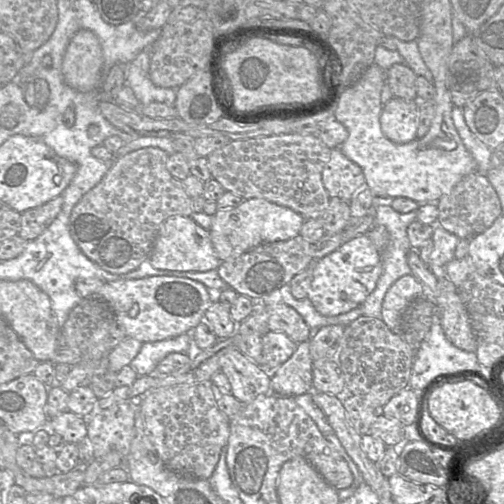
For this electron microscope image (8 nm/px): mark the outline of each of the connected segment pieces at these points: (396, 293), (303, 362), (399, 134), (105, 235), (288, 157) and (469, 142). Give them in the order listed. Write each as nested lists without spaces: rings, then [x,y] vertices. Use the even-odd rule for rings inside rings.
[[[411,274],[400,277],[392,284],[384,296],[380,319],[392,332],[401,334],[403,317],[410,304],[419,297],[422,297],[422,288],[417,280]]]
[[[309,341],[300,342],[293,355],[271,373],[271,391],[277,396],[295,397],[312,391],[313,360]]]
[[[393,97],[383,105],[380,124],[385,137],[394,143],[405,144],[417,139],[418,101]]]
[[[145,147],[114,159],[101,181],[74,206],[70,234],[81,252],[111,274],[126,274],[147,261],[159,229],[171,216],[191,216],[191,197],[166,168],[169,154]]]
[[[284,134],[231,140],[207,156],[212,178],[243,200],[263,198],[288,207],[304,219],[319,218],[329,204],[322,171],[330,159],[330,148],[317,135]]]
[[[454,106],[452,119],[466,147],[476,161],[476,171],[487,173],[491,168],[492,149],[479,140],[466,124],[463,107]]]

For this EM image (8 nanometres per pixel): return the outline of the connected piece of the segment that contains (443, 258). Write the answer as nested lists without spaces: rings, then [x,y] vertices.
[[[437,221],[431,227],[434,247],[429,259],[429,268],[438,279],[445,277],[444,266],[455,259],[455,249],[460,239],[443,229]]]

